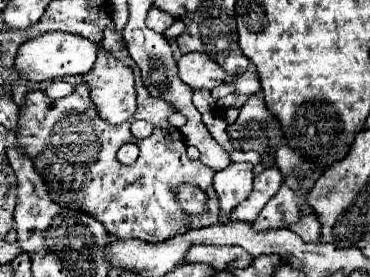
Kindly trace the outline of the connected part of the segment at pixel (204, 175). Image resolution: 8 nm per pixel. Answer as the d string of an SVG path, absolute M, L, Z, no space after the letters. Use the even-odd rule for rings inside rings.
M138 66L134 70L134 78L138 112L132 120L142 118L154 124L154 132L146 140L138 140L130 134L130 122L110 126L98 120L96 108L90 100L90 88L86 84L78 84L74 94L60 100L52 100L40 90L26 94L26 108L20 110L16 132L20 148L34 162L36 172L46 180L48 194L56 204L82 210L98 218L106 226L108 234L120 240L138 238L146 242L162 242L190 228L216 224L220 218L220 200L212 186L214 170L200 160L190 160L186 156L186 144L180 130L168 124L168 116L174 112L174 108L146 92ZM126 142L134 142L140 148L140 156L132 166L124 166L116 160L118 148ZM182 182L196 184L210 196L210 210L204 216L188 216L178 208L174 188ZM90 184L92 196L88 192ZM66 188L72 188L72 192Z

